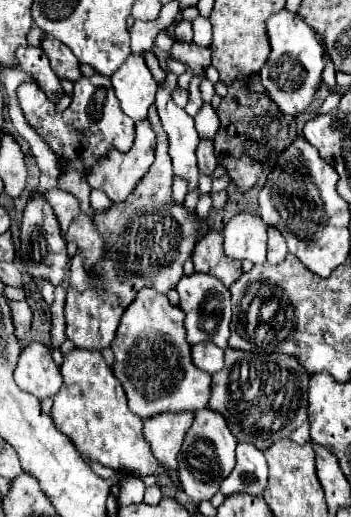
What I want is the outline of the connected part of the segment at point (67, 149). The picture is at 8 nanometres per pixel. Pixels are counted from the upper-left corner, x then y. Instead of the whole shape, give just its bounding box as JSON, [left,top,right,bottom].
[16,74,134,172]

